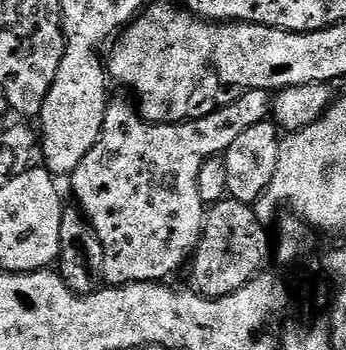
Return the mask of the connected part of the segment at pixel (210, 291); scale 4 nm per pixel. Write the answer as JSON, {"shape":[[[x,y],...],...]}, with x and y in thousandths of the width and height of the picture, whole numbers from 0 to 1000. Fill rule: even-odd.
{"shape":[[[653,560],[639,577],[613,580],[592,626],[592,654],[581,674],[581,691],[564,717],[564,751],[558,794],[569,803],[566,826],[598,851],[642,851],[691,834],[697,823],[746,791],[754,757],[766,734],[783,726],[783,669],[766,660],[749,614],[731,603],[734,591],[717,577],[685,577],[679,569]]]}

